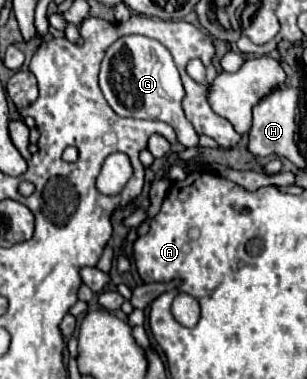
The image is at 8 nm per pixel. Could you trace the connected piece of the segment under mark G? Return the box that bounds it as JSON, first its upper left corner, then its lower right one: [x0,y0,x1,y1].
[99,35,199,147]

